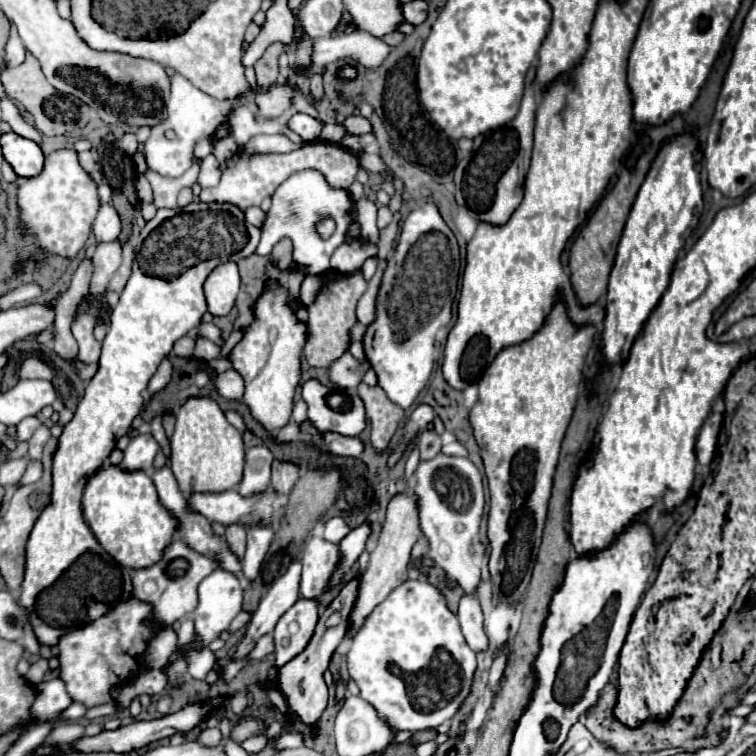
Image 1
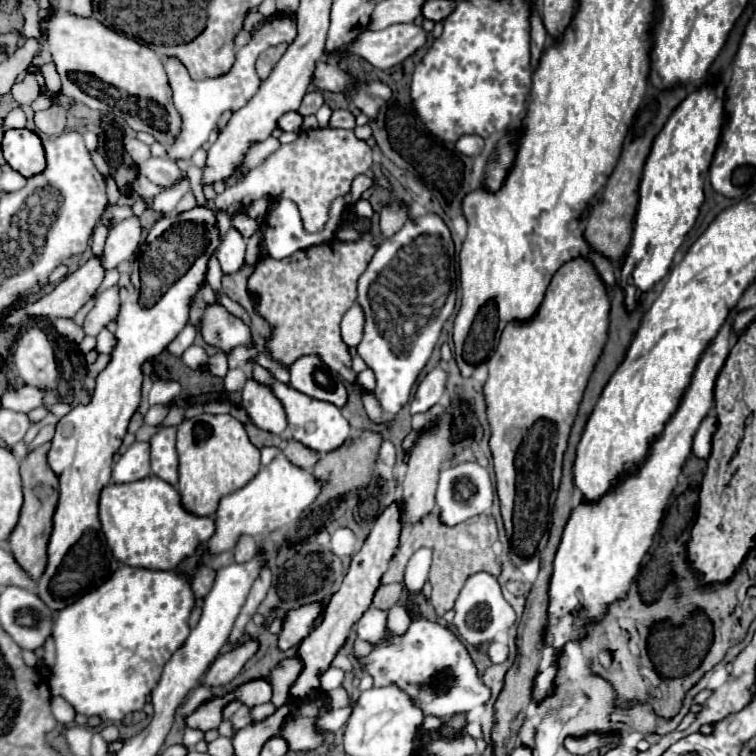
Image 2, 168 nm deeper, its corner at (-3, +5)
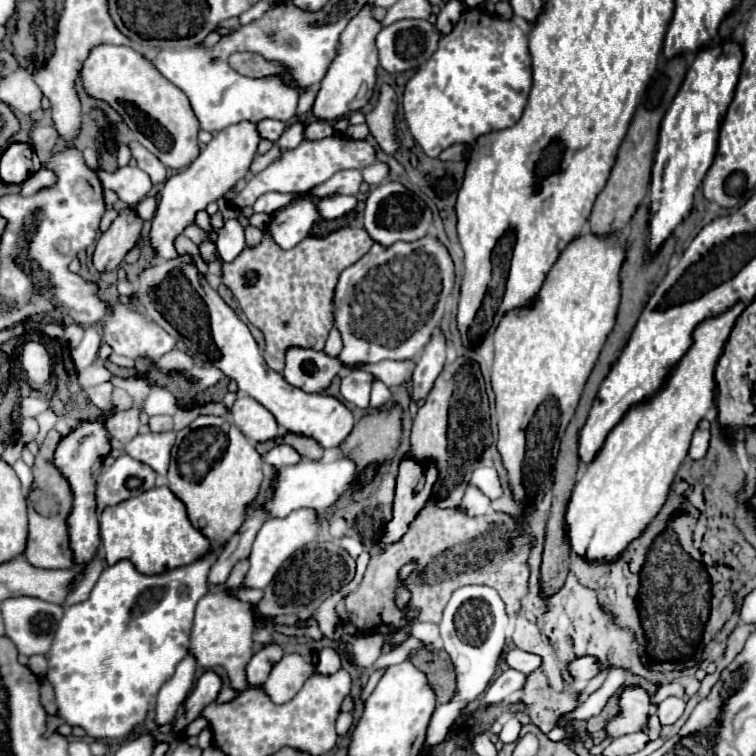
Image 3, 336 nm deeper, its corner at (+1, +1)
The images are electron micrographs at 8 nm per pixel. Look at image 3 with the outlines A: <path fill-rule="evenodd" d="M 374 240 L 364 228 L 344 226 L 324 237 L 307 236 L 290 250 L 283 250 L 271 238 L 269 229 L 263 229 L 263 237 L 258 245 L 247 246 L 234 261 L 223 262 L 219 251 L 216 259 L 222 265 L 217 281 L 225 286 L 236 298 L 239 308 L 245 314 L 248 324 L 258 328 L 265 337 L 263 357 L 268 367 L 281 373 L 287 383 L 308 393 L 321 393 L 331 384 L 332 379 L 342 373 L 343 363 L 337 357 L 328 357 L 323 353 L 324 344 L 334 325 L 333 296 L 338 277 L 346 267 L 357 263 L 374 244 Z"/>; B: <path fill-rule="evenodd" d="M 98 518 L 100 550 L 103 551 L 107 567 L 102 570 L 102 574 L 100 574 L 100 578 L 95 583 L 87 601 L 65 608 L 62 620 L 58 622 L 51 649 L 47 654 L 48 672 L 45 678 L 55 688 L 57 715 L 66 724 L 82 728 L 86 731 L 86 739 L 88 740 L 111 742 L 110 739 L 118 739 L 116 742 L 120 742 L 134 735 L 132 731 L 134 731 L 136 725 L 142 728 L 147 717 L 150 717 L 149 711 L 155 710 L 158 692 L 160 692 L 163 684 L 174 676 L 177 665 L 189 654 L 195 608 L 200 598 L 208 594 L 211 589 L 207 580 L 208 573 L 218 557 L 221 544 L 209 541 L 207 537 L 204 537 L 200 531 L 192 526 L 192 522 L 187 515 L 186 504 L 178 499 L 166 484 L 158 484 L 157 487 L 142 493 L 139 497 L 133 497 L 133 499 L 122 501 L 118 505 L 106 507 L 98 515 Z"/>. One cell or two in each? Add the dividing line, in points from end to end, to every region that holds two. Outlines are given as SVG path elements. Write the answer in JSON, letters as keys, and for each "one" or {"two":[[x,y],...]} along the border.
{"A":{"two":[[322,351],[311,347],[290,346],[285,351],[284,365],[281,372]]},"B":{"two":[[212,542],[212,550],[204,556],[157,574],[139,572],[125,558],[107,566]]}}

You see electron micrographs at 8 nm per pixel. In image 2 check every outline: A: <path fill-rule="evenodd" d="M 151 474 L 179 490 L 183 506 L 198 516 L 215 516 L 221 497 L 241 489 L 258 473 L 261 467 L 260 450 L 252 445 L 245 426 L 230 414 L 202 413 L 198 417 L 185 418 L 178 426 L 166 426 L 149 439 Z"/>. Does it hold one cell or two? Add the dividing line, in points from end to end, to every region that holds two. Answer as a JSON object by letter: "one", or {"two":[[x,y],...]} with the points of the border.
{"A":{"two":[[177,426],[175,449],[178,457],[178,479],[176,486]]}}

